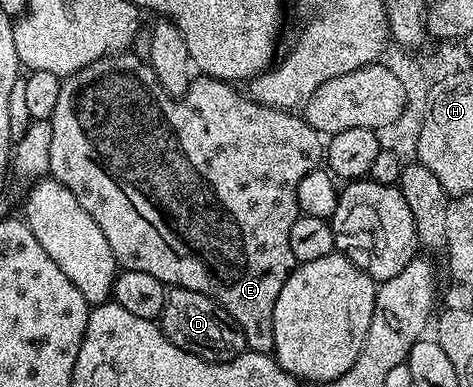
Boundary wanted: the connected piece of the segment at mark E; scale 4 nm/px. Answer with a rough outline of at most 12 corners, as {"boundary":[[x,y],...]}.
{"boundary":[[141,55],[61,81],[48,174],[251,353],[322,136]]}

